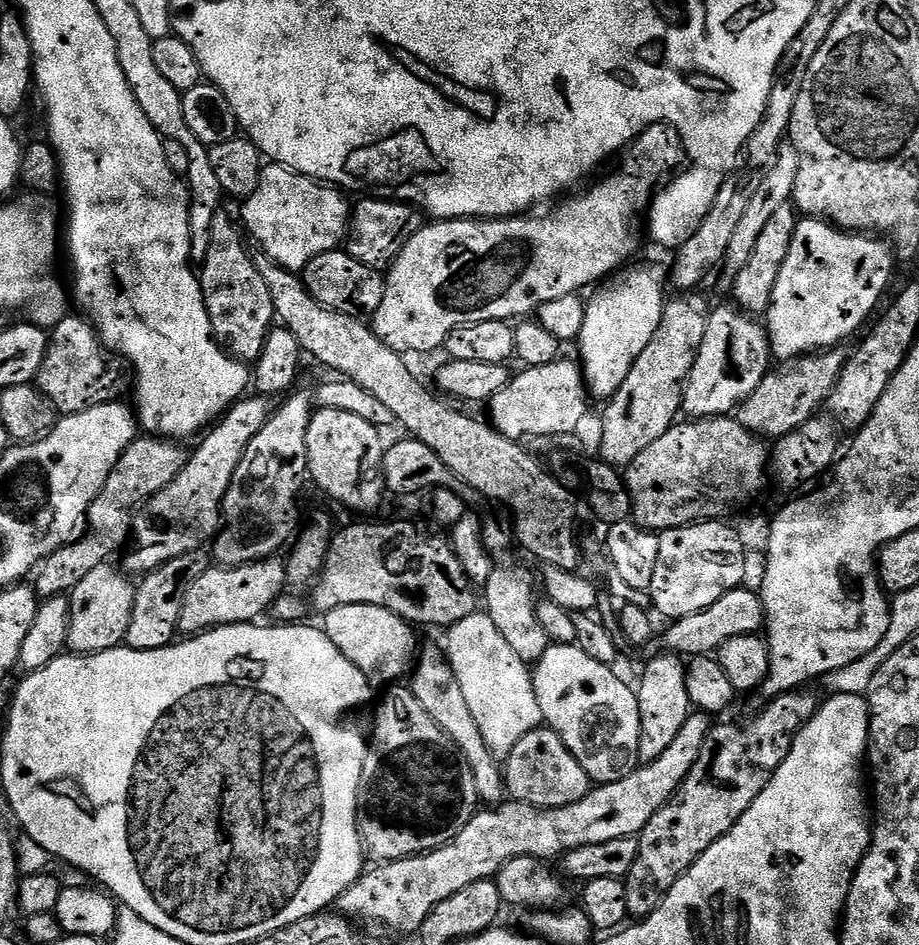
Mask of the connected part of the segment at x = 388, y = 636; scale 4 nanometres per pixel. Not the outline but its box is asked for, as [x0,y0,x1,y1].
[322,604,418,682]

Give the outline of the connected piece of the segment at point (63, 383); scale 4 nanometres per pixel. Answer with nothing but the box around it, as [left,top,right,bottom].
[35,314,134,416]

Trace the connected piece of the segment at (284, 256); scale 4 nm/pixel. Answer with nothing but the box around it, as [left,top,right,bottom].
[242,163,350,270]

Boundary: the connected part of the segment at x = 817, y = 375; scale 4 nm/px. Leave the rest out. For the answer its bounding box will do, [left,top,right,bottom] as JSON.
[738,346,846,442]

